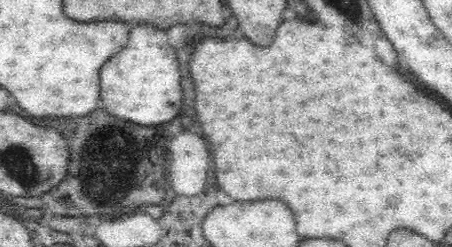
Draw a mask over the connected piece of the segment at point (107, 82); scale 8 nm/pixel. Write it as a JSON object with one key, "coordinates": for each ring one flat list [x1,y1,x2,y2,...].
{"coordinates":[[134,26,129,30,126,46,120,48,102,68,98,68,98,98,100,108,110,116,128,120,140,126,154,126,170,120,180,108,180,72,176,54,166,44,166,32,150,26]]}

